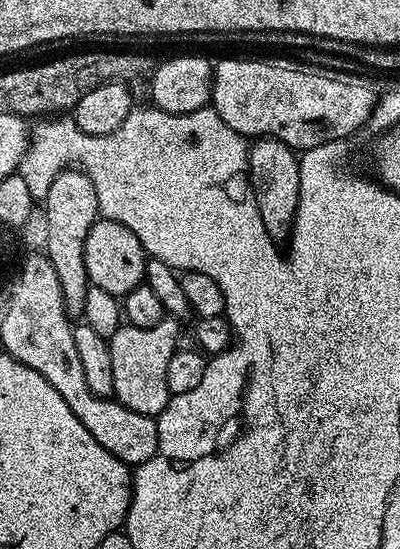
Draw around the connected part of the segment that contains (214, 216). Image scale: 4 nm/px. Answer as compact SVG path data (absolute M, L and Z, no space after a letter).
M135 107L127 115L127 119L123 119L121 126L115 131L111 131L111 135L102 137L81 133L77 124L65 115L58 116L56 119L38 120L32 126L24 154L19 162L19 176L23 179L23 183L27 183L27 191L31 191L34 199L44 199L55 175L59 175L64 169L70 167L80 167L89 176L91 183L95 183L95 195L99 199L98 214L106 221L114 221L127 227L127 231L131 231L131 235L135 235L135 239L139 239L139 243L152 260L167 263L174 271L186 273L199 271L203 275L211 275L211 279L215 279L215 283L219 283L219 291L223 291L224 316L229 318L229 324L233 326L233 329L239 329L239 321L243 321L243 305L275 305L273 252L279 248L278 242L272 241L267 235L267 227L263 227L263 219L259 219L259 207L255 203L255 195L249 182L246 138L242 137L240 133L236 133L231 127L227 127L227 123L223 123L223 119L219 119L219 115L211 107L190 113L168 113L156 107L148 108Z

